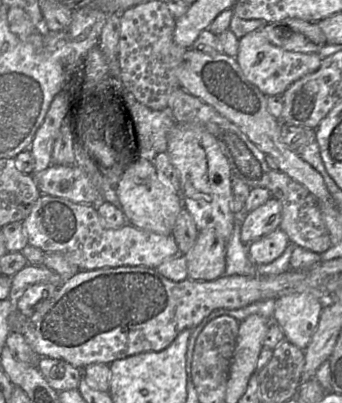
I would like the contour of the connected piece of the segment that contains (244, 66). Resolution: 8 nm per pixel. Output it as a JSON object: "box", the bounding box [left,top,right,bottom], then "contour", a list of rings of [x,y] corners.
{"box":[235,29,323,96],"contour":[[[256,29],[239,39],[238,54],[235,59],[248,81],[266,96],[275,96],[283,95],[291,84],[318,70],[323,58],[318,53],[284,50],[271,44],[260,29]]]}

